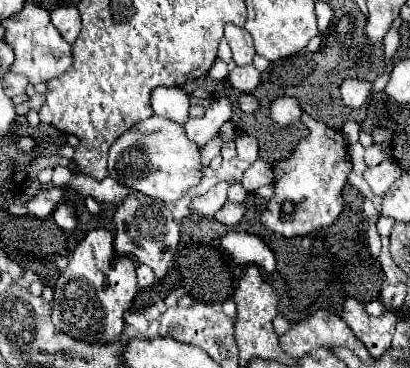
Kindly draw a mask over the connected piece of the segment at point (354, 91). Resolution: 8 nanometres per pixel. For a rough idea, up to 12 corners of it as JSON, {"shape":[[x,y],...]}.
{"shape":[[346,80],[340,86],[350,110],[368,98],[372,82]]}

